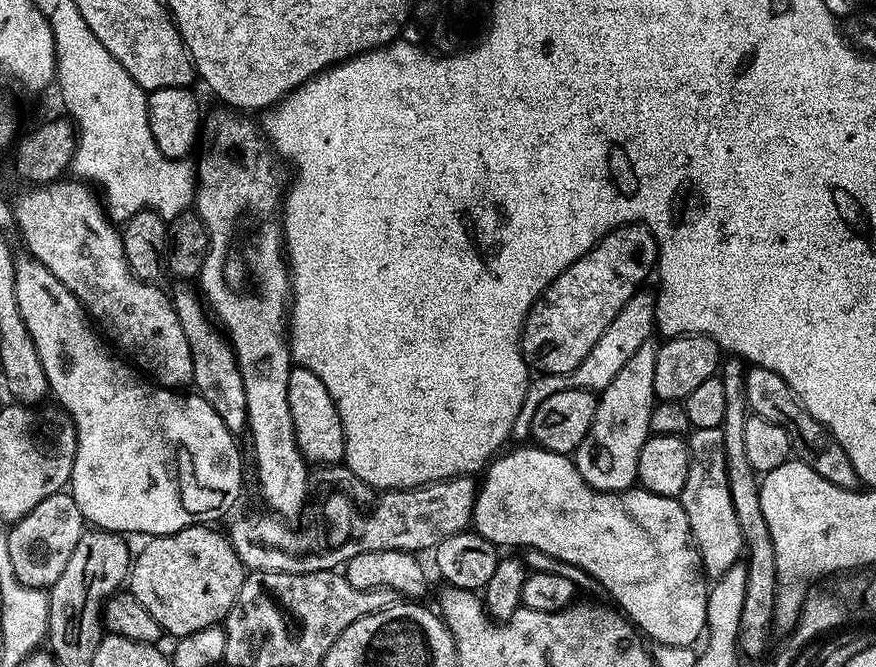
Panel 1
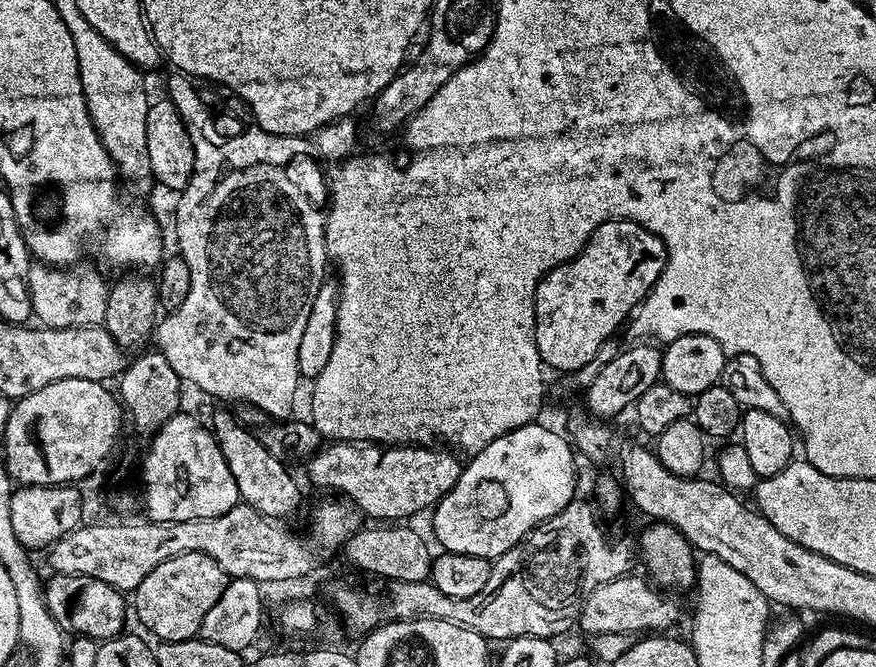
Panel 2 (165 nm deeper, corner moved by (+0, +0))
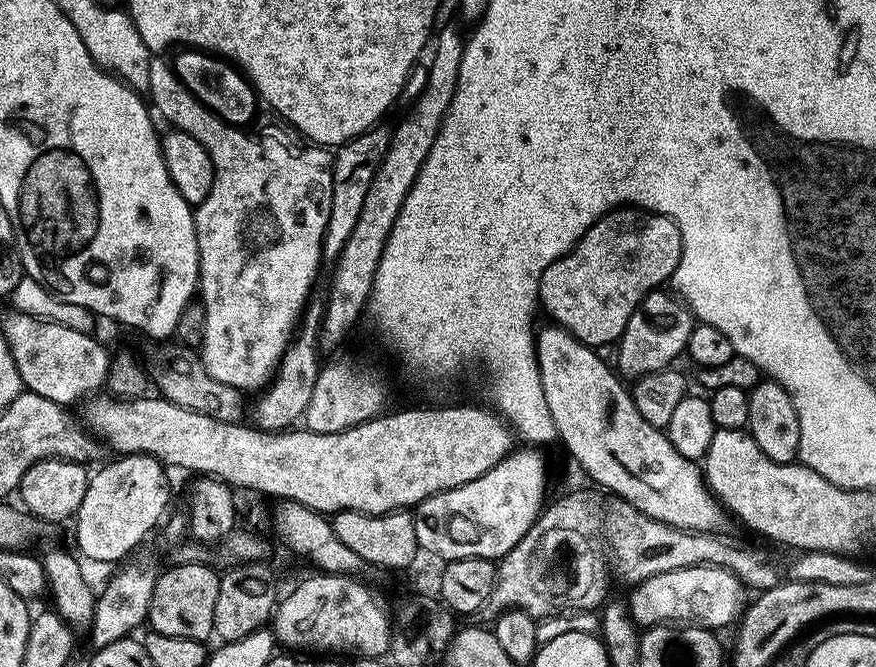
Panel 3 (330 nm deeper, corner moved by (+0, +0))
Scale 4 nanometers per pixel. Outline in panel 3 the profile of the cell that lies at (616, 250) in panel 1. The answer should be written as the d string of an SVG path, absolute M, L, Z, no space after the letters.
M625 206L607 212L590 231L560 260L556 260L540 279L539 303L553 316L555 323L571 336L589 346L615 345L626 330L626 322L636 313L644 297L663 282L671 281L680 261L680 231L668 216Z

